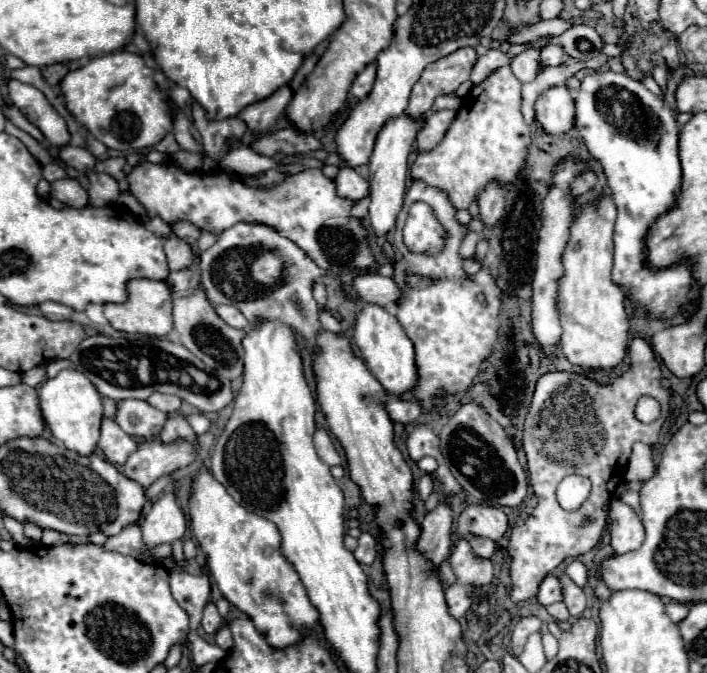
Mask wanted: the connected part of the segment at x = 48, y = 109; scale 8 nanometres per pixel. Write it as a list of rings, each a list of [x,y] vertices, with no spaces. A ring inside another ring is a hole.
[[[8,80],[8,98],[34,126],[42,130],[42,134],[54,148],[70,142],[66,120],[48,104],[46,96],[40,90],[20,80]]]

